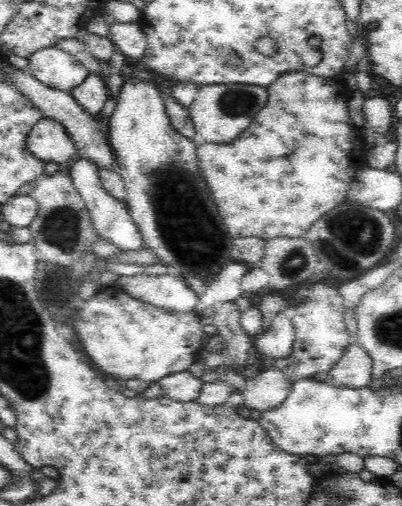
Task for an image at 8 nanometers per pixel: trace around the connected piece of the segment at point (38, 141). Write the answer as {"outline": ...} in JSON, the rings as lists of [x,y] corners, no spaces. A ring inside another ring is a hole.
{"outline":[[[47,116],[33,126],[31,133],[27,135],[25,148],[30,155],[45,160],[45,163],[53,161],[59,164],[75,158],[77,150],[65,126]]]}

